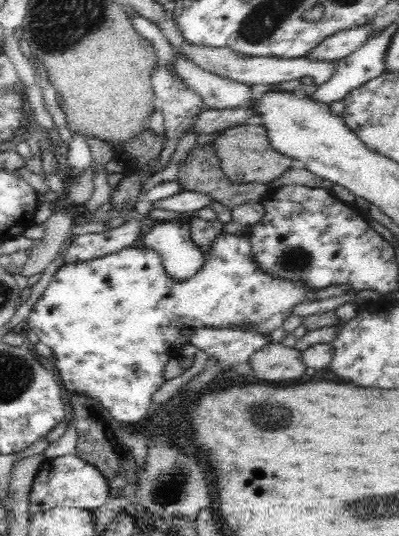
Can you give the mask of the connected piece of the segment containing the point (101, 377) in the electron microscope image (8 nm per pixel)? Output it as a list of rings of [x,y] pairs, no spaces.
[[[222,230],[213,239],[211,246],[203,251],[203,265],[195,271],[195,275],[191,275],[189,279],[185,280],[171,279],[163,267],[161,256],[155,250],[149,249],[146,246],[143,249],[131,246],[111,255],[103,255],[103,257],[97,259],[89,259],[77,263],[63,263],[63,265],[58,267],[51,282],[30,310],[28,325],[38,335],[39,339],[55,353],[55,363],[61,374],[61,379],[63,379],[63,385],[67,387],[69,396],[76,392],[81,392],[85,396],[99,400],[103,404],[103,407],[110,413],[111,418],[114,418],[119,423],[126,423],[131,427],[150,413],[152,397],[169,380],[164,378],[165,366],[170,362],[173,355],[179,353],[183,346],[191,344],[190,337],[198,329],[233,329],[253,332],[253,334],[261,336],[272,336],[273,331],[282,327],[283,322],[292,315],[293,308],[299,305],[299,303],[303,303],[304,301],[321,301],[321,299],[329,299],[329,297],[341,297],[341,295],[349,294],[353,291],[352,287],[347,284],[335,284],[323,287],[323,289],[311,289],[302,281],[279,279],[279,277],[269,275],[257,267],[254,255],[252,254],[250,238],[230,234]]]

